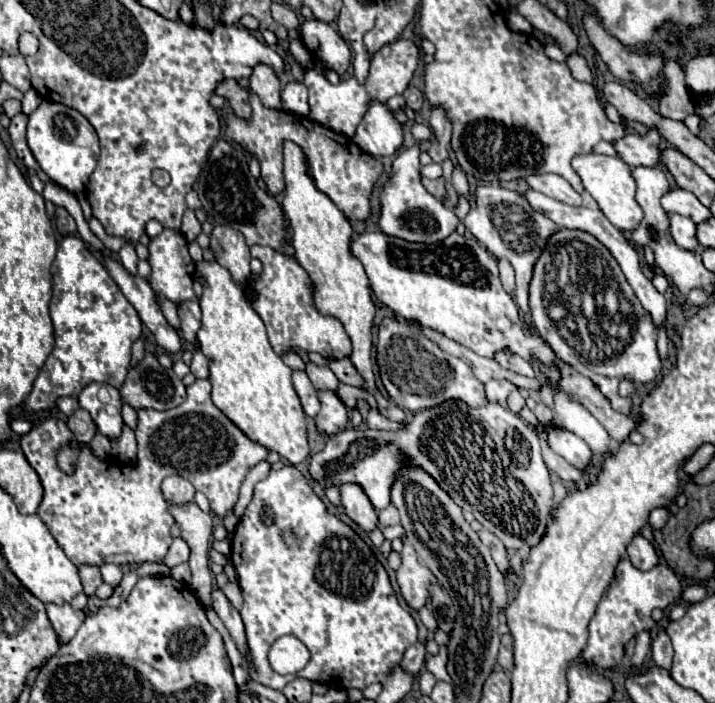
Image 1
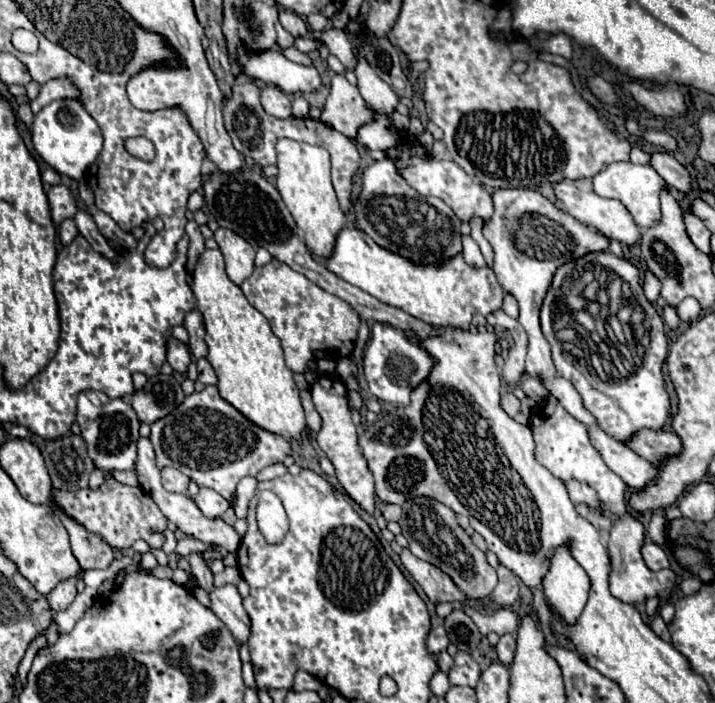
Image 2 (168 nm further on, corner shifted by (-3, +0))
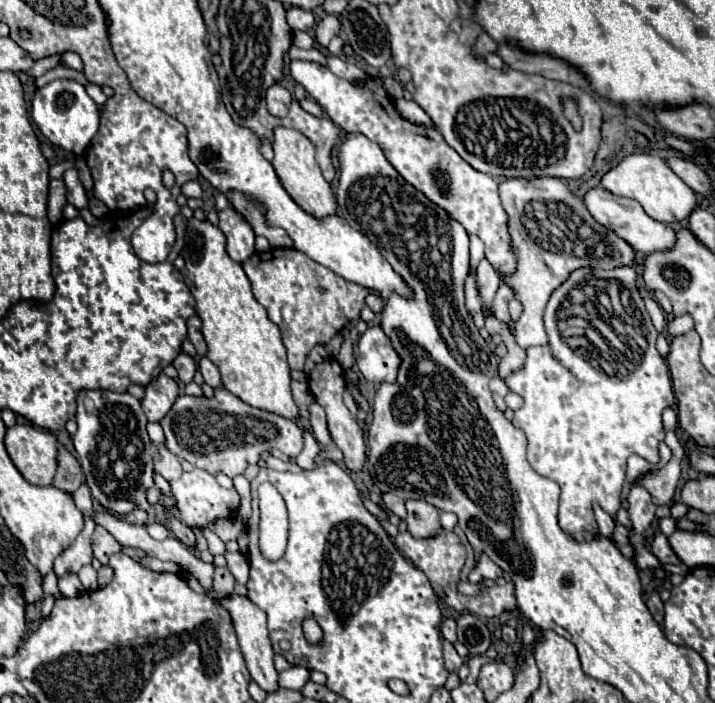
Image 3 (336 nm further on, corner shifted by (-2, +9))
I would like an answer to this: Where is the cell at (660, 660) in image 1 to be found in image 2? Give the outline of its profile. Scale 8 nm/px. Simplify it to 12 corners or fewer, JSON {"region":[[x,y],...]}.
{"region":[[659,614],[651,620],[653,630],[661,640],[669,640],[671,634]]}

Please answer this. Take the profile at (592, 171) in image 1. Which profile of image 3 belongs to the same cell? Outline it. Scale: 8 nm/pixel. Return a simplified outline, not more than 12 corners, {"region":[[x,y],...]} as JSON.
{"region":[[648,153],[602,175],[614,195],[636,199],[660,223],[684,221],[694,191]]}

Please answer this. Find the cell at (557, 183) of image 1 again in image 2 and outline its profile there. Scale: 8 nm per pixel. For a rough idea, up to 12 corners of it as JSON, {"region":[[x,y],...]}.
{"region":[[573,182],[555,186],[571,216],[629,248],[641,228],[619,200],[583,192]]}

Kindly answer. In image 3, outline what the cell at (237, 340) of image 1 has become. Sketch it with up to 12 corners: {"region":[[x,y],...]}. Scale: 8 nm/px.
{"region":[[188,221],[182,275],[222,385],[298,419],[280,329],[226,237]]}

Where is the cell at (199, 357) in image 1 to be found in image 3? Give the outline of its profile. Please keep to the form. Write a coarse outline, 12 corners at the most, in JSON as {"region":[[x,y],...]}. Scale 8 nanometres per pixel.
{"region":[[200,357],[198,367],[210,387],[220,387],[220,371],[208,359]]}

